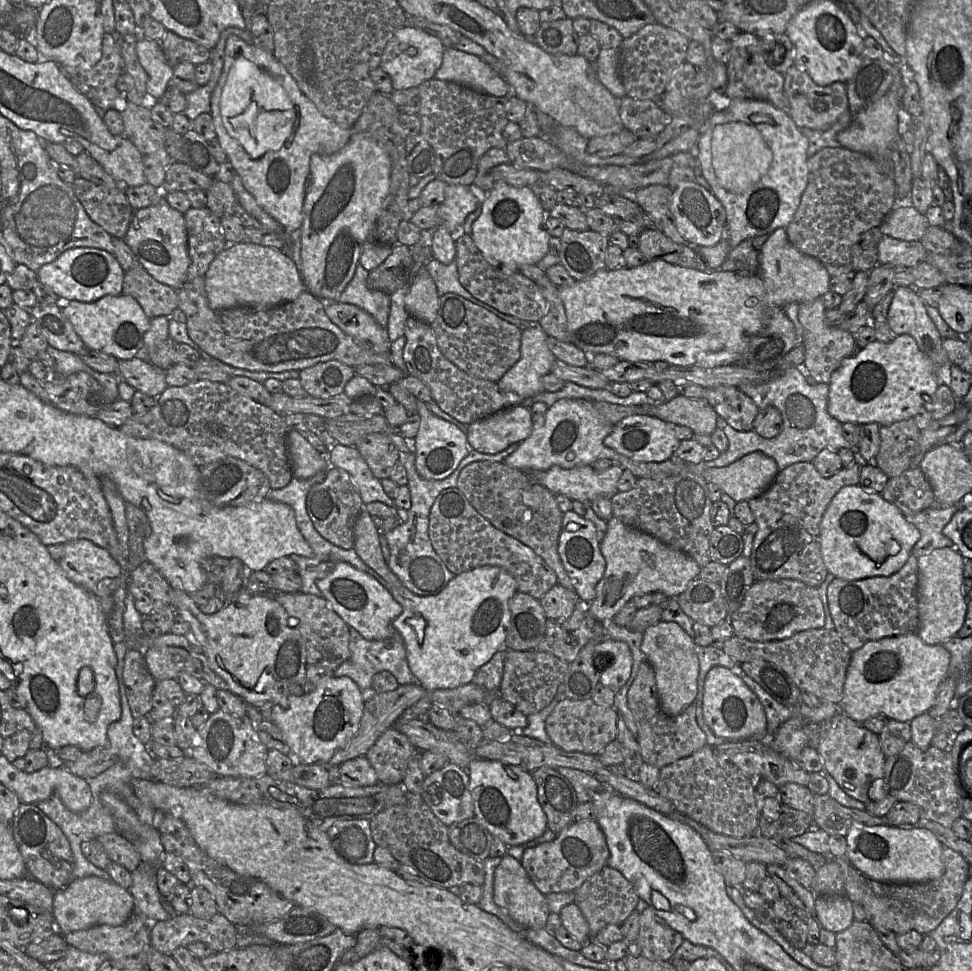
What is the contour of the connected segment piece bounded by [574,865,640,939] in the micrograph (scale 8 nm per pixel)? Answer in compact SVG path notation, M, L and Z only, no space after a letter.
M608 865L588 878L574 892L574 903L581 909L588 922L590 939L608 924L623 924L635 911L640 899L626 877Z

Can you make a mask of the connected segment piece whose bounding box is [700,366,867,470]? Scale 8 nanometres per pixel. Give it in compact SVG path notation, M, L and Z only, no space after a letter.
M780 367L772 379L760 384L744 384L738 387L749 396L759 409L773 406L782 416L783 427L774 438L766 439L755 431L738 431L732 428L723 418L717 417L717 428L721 429L728 438L728 449L720 453L719 457L711 461L701 461L700 464L708 469L725 467L741 457L761 452L775 460L779 470L797 462L812 462L817 454L829 448L835 452L841 448L854 451L855 461L859 465L866 464L866 460L857 452L843 435L842 423L833 418L827 411L828 388L826 383L809 385L802 373L795 367Z

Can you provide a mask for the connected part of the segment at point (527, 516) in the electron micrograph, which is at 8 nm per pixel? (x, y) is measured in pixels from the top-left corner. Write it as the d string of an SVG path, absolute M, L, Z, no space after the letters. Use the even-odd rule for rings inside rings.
M473 461L468 464L461 471L457 479L456 488L464 494L470 504L494 527L531 548L556 573L558 584L576 594L558 552L563 512L560 511L557 505L555 494L535 482L528 473L512 468L504 462L491 461Z

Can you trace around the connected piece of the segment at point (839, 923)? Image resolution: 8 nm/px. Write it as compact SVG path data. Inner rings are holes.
M844 895L816 896L813 916L822 928L839 933L854 921L853 903Z

